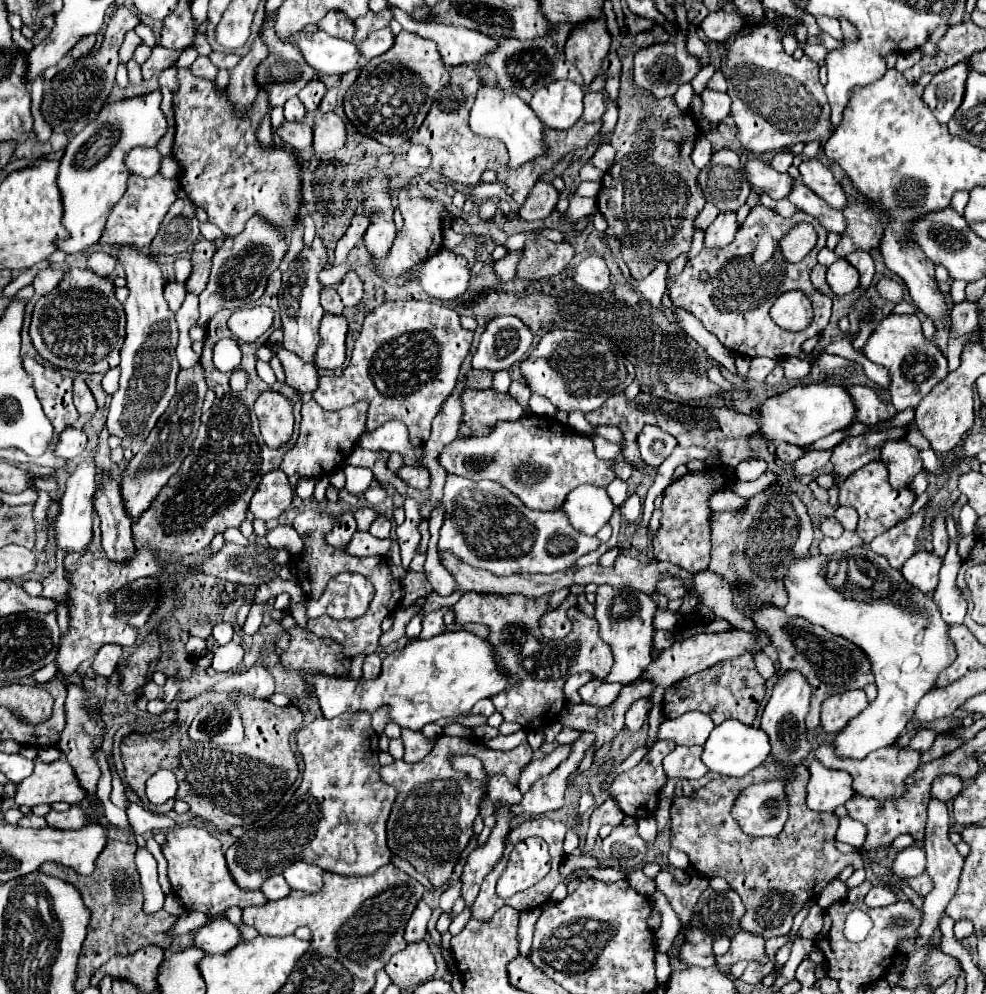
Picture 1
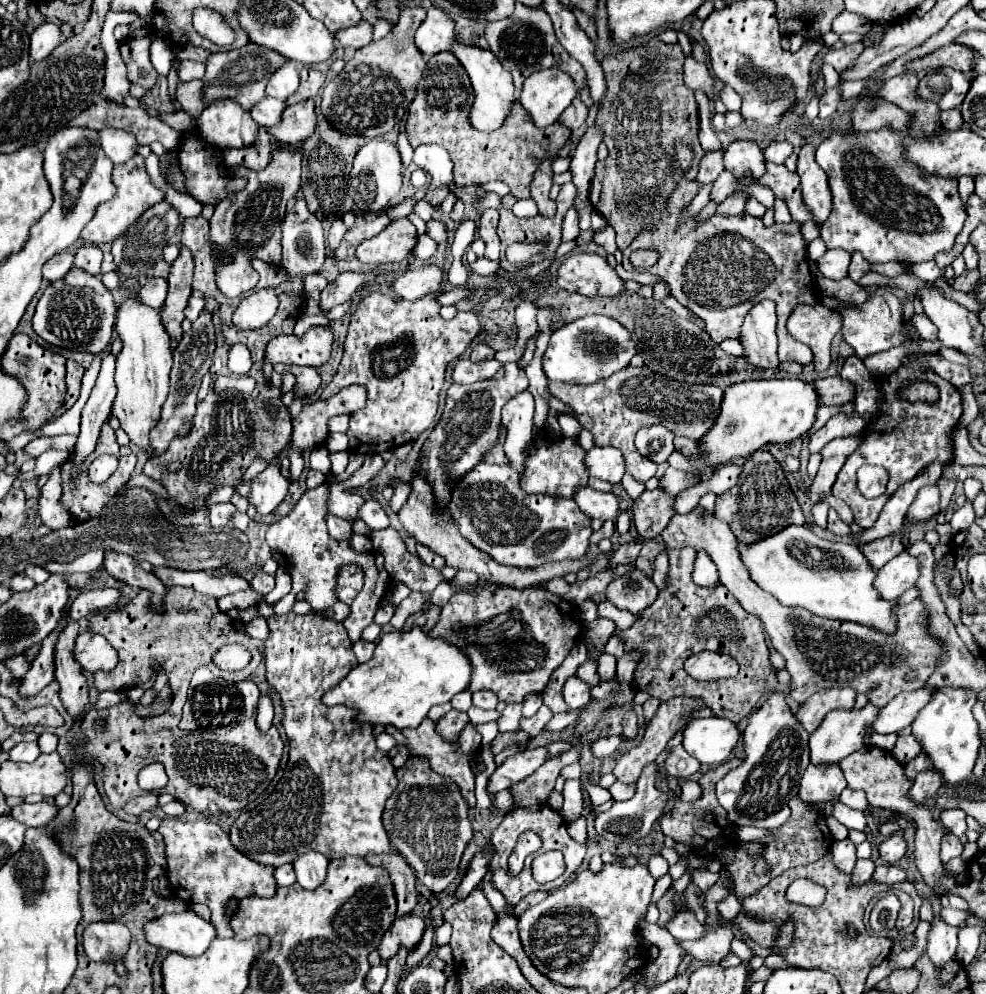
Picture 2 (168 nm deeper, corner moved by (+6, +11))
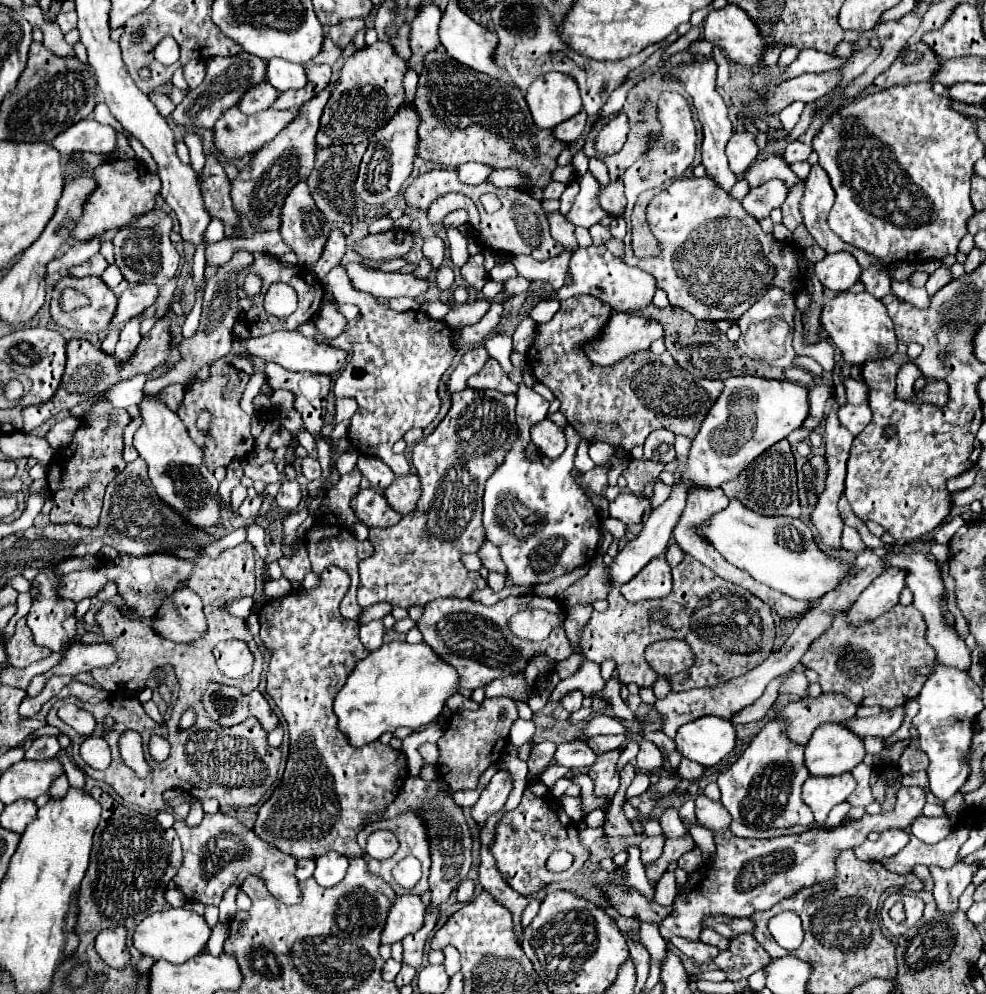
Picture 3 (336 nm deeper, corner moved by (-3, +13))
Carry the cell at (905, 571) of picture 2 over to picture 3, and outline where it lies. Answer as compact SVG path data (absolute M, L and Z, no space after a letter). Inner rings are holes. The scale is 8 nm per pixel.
M888 568L884 574L874 578L874 582L858 596L858 600L848 610L848 624L860 628L860 624L886 614L892 606L898 604L904 584L904 570Z

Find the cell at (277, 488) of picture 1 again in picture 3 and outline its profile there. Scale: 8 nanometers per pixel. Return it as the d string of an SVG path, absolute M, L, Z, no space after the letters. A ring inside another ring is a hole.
M296 480L294 482L284 482L280 492L276 494L276 504L286 512L294 512L300 502L302 502L300 484Z

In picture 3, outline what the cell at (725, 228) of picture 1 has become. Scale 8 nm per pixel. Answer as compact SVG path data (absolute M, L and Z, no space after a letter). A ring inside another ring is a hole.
M770 180L760 188L752 188L748 196L742 200L742 206L750 216L754 216L756 220L762 220L762 218L768 218L772 210L784 204L788 192L790 188L784 186L784 182Z

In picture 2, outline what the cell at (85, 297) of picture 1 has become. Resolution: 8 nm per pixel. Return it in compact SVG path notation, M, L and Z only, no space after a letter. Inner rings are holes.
M73 266L63 280L51 282L41 294L33 316L33 330L51 346L73 352L83 350L91 354L101 354L111 344L115 310L117 308L113 296L105 288L105 284L97 276L83 272L83 268Z

